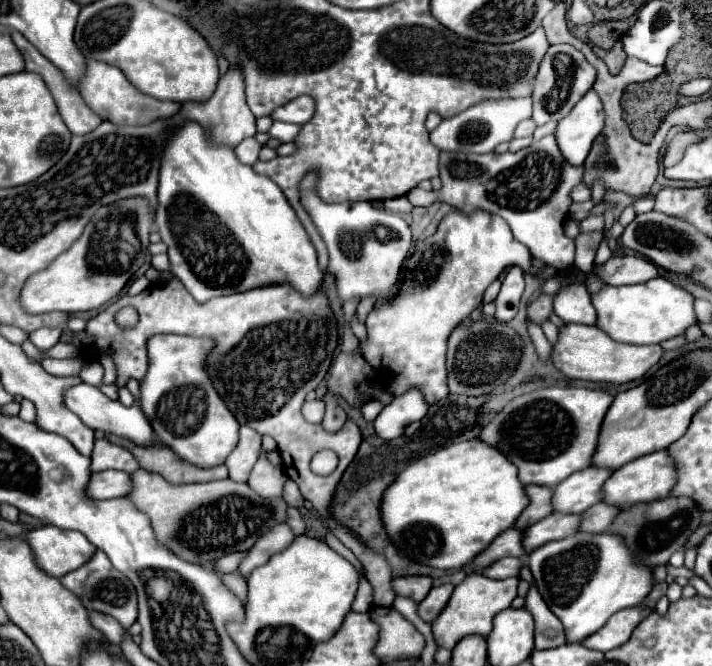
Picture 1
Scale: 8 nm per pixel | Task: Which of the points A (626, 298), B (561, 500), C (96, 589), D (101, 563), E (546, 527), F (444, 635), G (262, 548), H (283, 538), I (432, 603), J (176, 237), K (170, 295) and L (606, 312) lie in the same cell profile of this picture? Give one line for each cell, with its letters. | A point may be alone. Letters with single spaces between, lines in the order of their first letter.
A L
B
C D
E
F
G H
I
J
K

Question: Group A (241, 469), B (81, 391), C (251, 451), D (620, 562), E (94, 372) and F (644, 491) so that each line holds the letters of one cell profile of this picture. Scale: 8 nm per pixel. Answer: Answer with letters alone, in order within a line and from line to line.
A C
B
D
E
F

